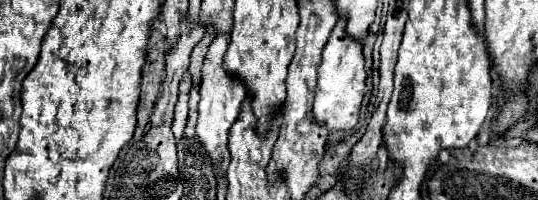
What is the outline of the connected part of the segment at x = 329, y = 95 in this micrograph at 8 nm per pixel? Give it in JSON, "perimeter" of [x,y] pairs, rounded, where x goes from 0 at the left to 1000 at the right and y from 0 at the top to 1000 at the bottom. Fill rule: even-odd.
{"perimeter":[[[630,100],[600,240],[593,390],[582,500],[582,600],[612,660],[649,660],[667,610],[667,540],[678,480],[678,310],[671,220],[641,170],[641,100]]]}

